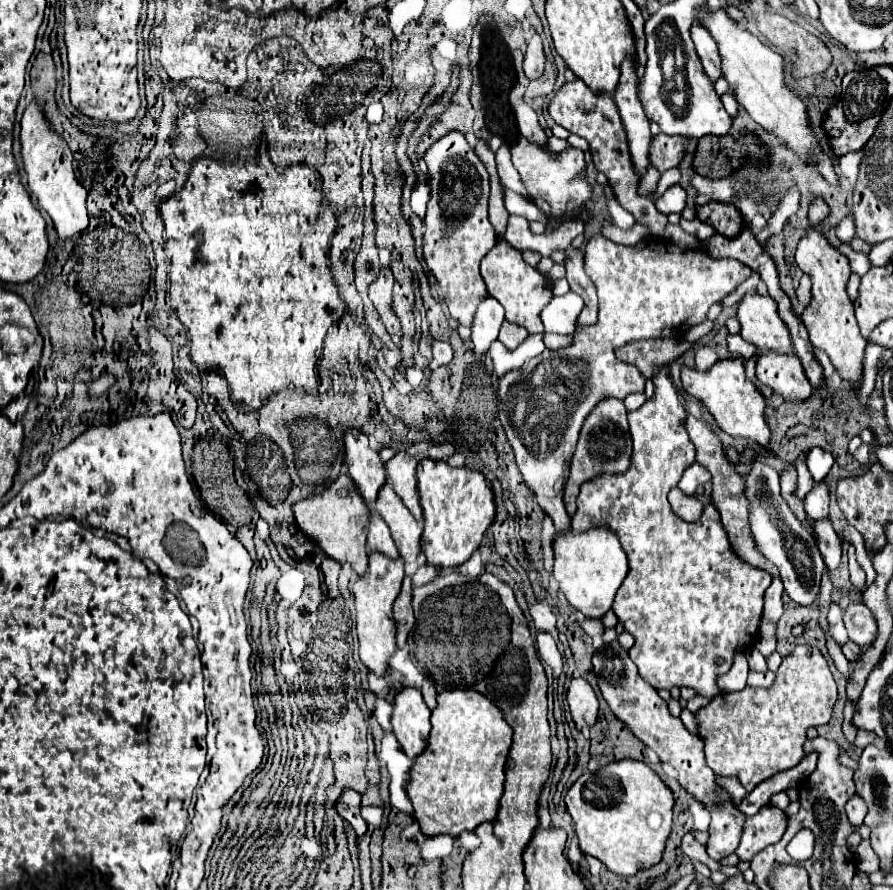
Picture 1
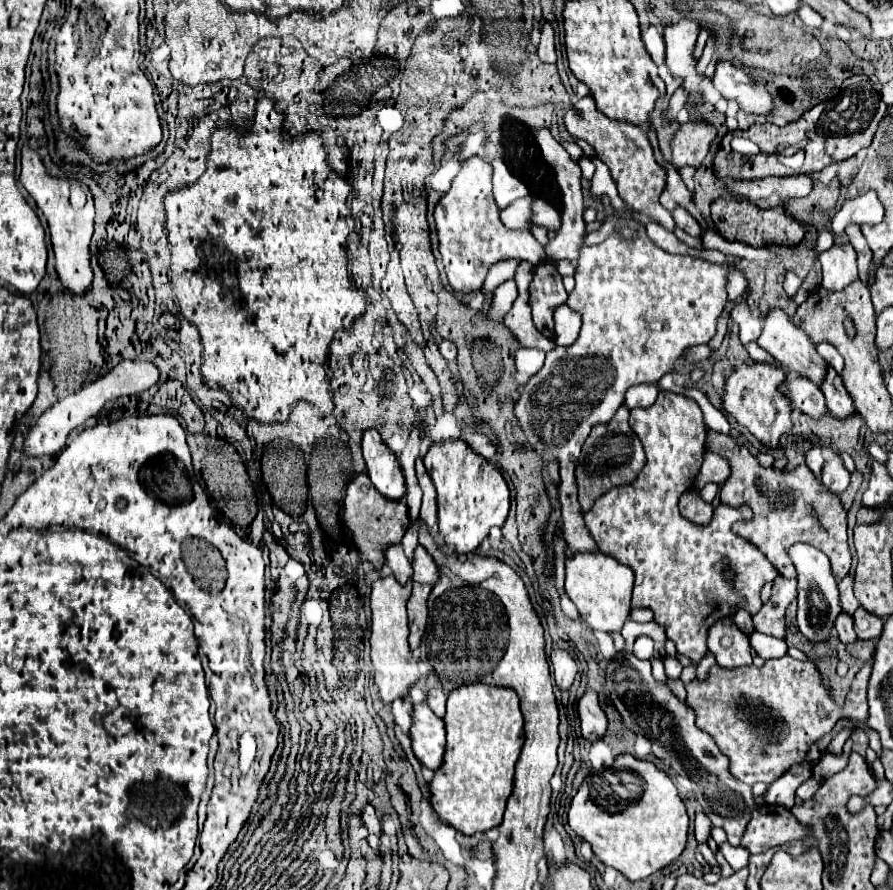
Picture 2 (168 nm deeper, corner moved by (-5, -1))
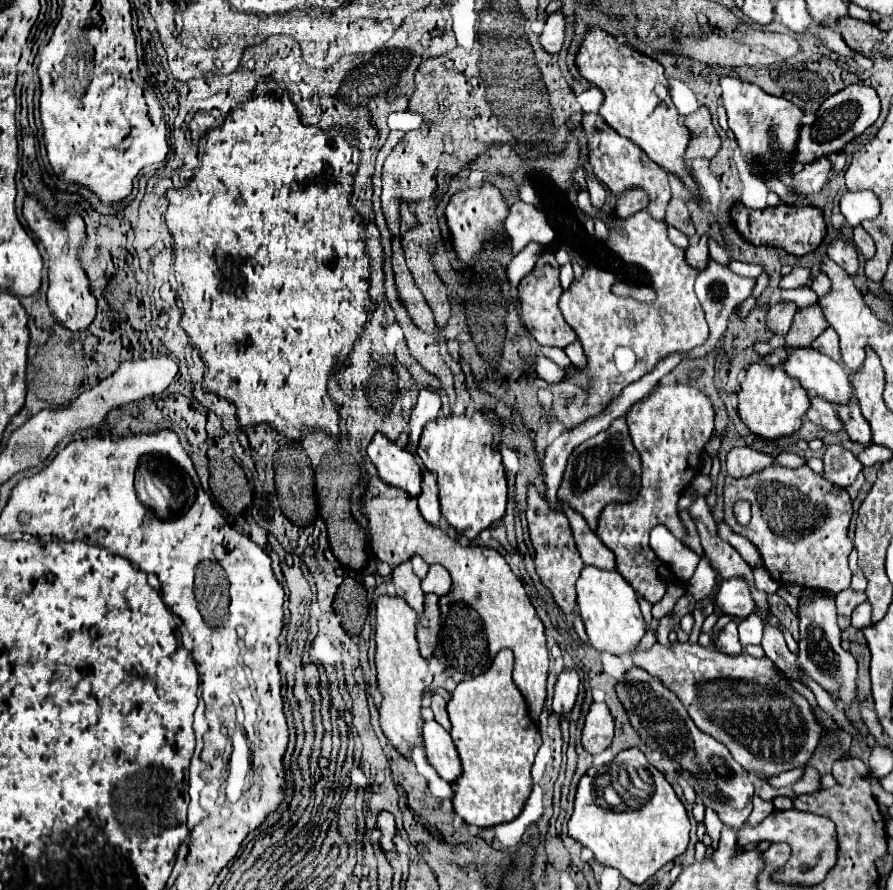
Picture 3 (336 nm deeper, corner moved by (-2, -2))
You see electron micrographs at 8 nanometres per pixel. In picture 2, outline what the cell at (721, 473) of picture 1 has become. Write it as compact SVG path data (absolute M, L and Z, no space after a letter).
M716 431L706 433L706 449L724 457L730 465L730 477L720 489L720 501L730 507L748 505L754 513L750 521L734 523L732 531L758 547L766 555L766 559L778 569L780 575L796 577L794 565L786 555L786 547L796 541L810 543L826 553L838 579L848 575L852 557L846 543L846 511L842 509L840 499L836 495L830 497L806 465L796 467L792 473L782 473L772 467L766 469L758 465L758 461L750 455L746 447L738 447L738 441L734 437Z

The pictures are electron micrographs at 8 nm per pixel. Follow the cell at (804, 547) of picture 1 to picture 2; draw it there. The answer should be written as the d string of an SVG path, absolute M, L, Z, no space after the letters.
M794 543L792 547L788 547L788 557L798 573L798 629L804 637L820 643L830 637L834 629L834 619L840 615L836 577L830 569L828 557L808 543Z

